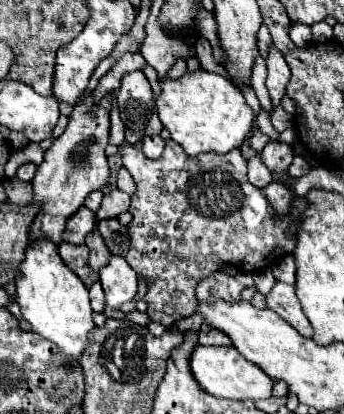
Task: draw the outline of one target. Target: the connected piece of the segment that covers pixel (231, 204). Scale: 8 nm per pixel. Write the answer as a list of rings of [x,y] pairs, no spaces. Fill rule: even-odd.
[[[169,140],[165,152],[157,160],[149,160],[135,146],[125,146],[121,150],[123,166],[131,172],[135,180],[135,194],[131,196],[129,214],[133,216],[127,224],[129,232],[129,252],[127,262],[135,268],[137,276],[143,276],[147,282],[147,314],[151,322],[157,322],[169,328],[173,322],[187,318],[197,308],[195,288],[199,280],[211,276],[219,270],[221,264],[231,264],[241,272],[255,272],[271,266],[273,260],[291,254],[295,248],[295,238],[285,236],[289,224],[289,214],[279,218],[273,214],[271,204],[267,202],[263,190],[253,188],[247,180],[247,162],[241,156],[241,150],[235,148],[227,154],[199,154],[187,156],[177,142]]]

